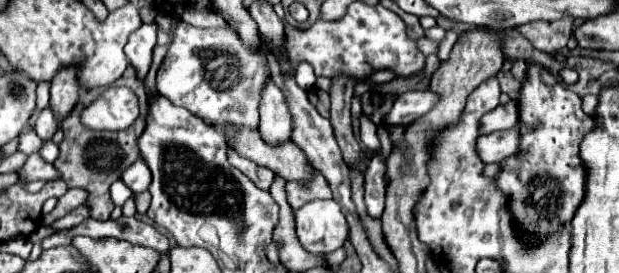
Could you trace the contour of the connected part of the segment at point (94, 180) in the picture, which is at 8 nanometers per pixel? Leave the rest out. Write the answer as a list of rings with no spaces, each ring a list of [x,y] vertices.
[[[131,65],[125,69],[121,79],[117,79],[117,85],[125,85],[125,87],[133,89],[133,93],[139,97],[141,115],[137,117],[137,121],[131,127],[121,129],[121,131],[101,131],[101,135],[97,135],[97,133],[85,135],[85,131],[89,131],[89,129],[79,121],[79,111],[81,111],[81,107],[85,107],[91,101],[91,89],[83,89],[81,95],[79,95],[79,103],[61,121],[61,131],[63,131],[65,139],[59,145],[59,149],[61,149],[59,159],[53,163],[59,169],[61,179],[69,187],[83,187],[83,189],[89,191],[87,205],[91,207],[91,217],[95,217],[95,219],[109,219],[109,215],[115,207],[113,201],[111,201],[111,195],[109,195],[109,187],[111,187],[113,181],[117,181],[121,177],[125,167],[129,167],[129,163],[133,163],[139,157],[137,139],[141,137],[141,131],[145,129],[145,119],[147,119],[147,113],[149,113],[149,103],[147,103],[143,81],[137,77],[137,71],[133,71]]]

